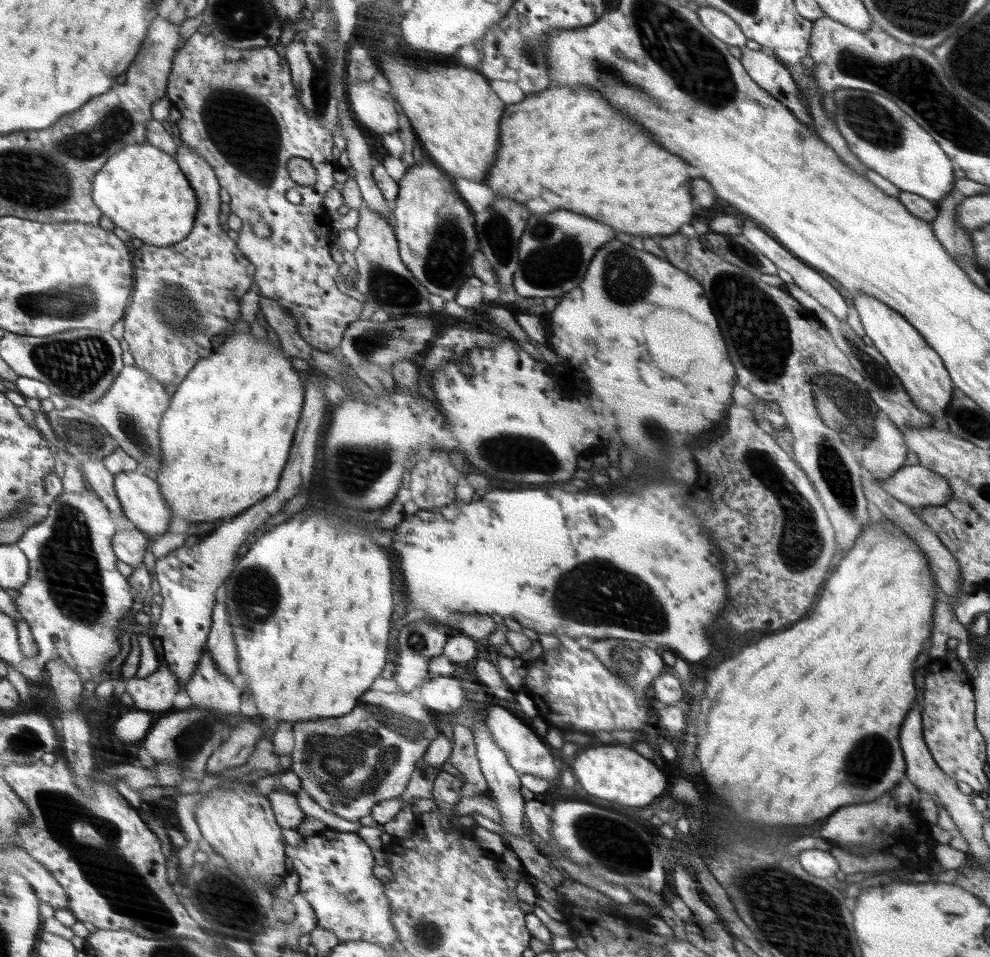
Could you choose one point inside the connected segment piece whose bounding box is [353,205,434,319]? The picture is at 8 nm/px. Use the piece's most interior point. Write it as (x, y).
(384, 281)

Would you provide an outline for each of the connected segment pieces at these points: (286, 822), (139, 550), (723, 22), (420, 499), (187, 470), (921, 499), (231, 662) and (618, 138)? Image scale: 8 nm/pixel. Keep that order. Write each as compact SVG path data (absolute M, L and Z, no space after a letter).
M279 783L276 784L274 791L267 797L271 801L271 808L275 809L276 820L285 829L296 830L305 817L298 805L298 800L301 800L301 798L297 794L288 791Z
M139 529L120 531L113 536L113 548L116 555L134 569L143 563L147 544L149 544L148 535Z
M708 5L701 6L697 12L704 27L714 36L719 37L727 45L738 46L741 49L746 47L746 40L749 38L744 36L738 24L727 14Z
M432 450L432 456L426 460L416 460L410 470L411 500L421 508L440 508L454 504L454 488L462 476L460 470L467 474L468 466L452 466L448 450Z
M234 334L216 352L213 349L212 355L198 361L177 386L172 408L168 408L164 424L159 424L159 437L164 440L164 464L160 463L160 472L156 473L172 515L180 516L189 524L228 521L279 488L282 466L290 458L296 424L299 424L305 403L300 376L292 370L290 358L284 358L280 347L281 343L274 348L267 337L258 342L252 334Z
M904 465L888 478L873 478L863 471L863 476L880 485L900 502L912 507L940 507L950 501L953 492L948 481L929 468Z
M219 588L215 614L213 614L213 624L208 639L208 650L214 657L215 664L219 671L228 678L238 674L238 654L234 646L234 637L230 623L230 616L227 613L225 603L225 590Z
M554 84L552 88L526 96L522 102L507 105L499 126L500 154L483 182L496 192L498 198L510 198L524 204L530 214L548 214L554 208L570 208L576 214L604 220L606 224L612 224L612 228L634 236L668 236L693 220L690 166L682 158L654 144L638 124L632 124L628 118L614 112L598 92Z

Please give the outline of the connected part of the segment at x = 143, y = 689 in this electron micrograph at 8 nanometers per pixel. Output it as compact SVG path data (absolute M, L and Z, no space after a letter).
M159 666L157 671L148 677L134 676L128 679L126 692L132 697L136 709L160 716L172 706L178 692L178 683L174 672L167 666Z

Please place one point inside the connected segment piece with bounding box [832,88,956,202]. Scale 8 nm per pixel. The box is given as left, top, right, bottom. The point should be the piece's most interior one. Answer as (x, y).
(888, 141)

